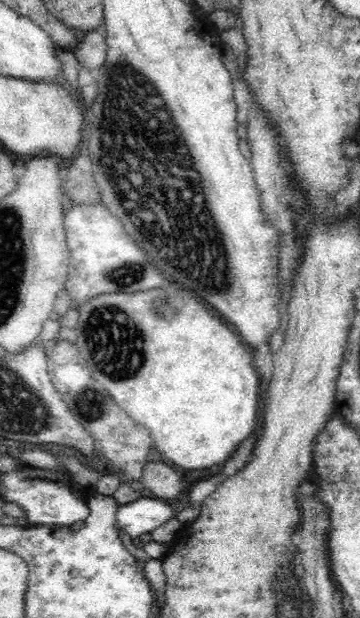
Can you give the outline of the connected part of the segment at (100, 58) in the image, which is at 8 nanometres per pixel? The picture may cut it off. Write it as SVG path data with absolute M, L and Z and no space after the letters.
M102 19L100 22L101 25L96 30L90 31L88 35L81 39L81 42L72 49L72 53L77 58L77 61L93 72L96 72L97 69L105 65L107 56L105 20Z

